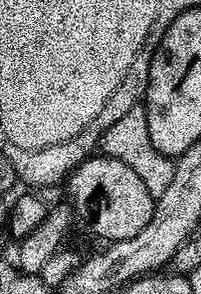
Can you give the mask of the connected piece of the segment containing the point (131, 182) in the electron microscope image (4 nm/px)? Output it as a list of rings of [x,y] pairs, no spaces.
[[[90,155],[85,161],[75,166],[69,174],[69,204],[73,212],[82,221],[94,225],[94,233],[109,243],[120,239],[132,239],[136,231],[140,231],[152,219],[156,198],[150,194],[144,181],[128,163],[120,163],[120,159],[112,159],[105,155]]]

